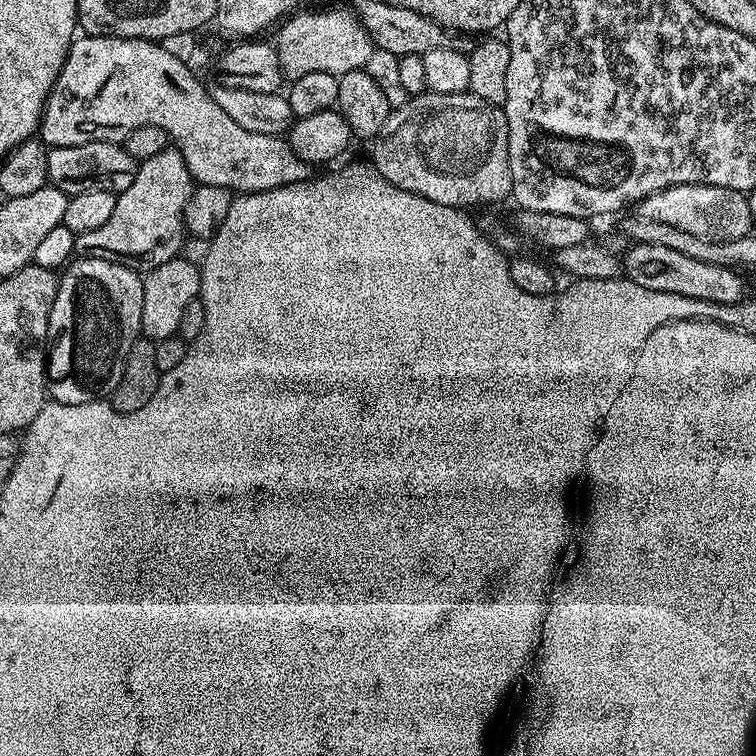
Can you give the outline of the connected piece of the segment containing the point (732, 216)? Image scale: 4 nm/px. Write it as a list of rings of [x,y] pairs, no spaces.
[[[709,184],[670,186],[640,201],[638,212],[647,219],[656,219],[658,222],[676,226],[684,233],[705,239],[706,242],[722,243],[740,239],[749,235],[754,227],[745,193]]]

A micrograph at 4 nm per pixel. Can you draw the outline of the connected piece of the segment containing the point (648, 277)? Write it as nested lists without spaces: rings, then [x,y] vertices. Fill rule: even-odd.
[[[633,243],[622,257],[622,272],[627,279],[638,282],[638,286],[646,286],[646,290],[666,290],[670,294],[686,294],[688,298],[712,300],[715,304],[730,304],[745,295],[739,271],[731,267],[698,261],[682,254],[681,251],[670,250],[667,246]]]

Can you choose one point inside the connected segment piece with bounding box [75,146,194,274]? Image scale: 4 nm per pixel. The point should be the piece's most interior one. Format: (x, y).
(146, 228)

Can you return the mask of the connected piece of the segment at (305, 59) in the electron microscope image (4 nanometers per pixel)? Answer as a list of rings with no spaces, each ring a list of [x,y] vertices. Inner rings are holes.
[[[336,8],[330,12],[304,11],[289,15],[279,25],[280,33],[277,34],[276,40],[274,39],[274,47],[281,73],[289,81],[294,81],[305,74],[334,74],[342,77],[348,72],[361,71],[366,58],[370,58],[374,45],[372,37],[357,17]]]

